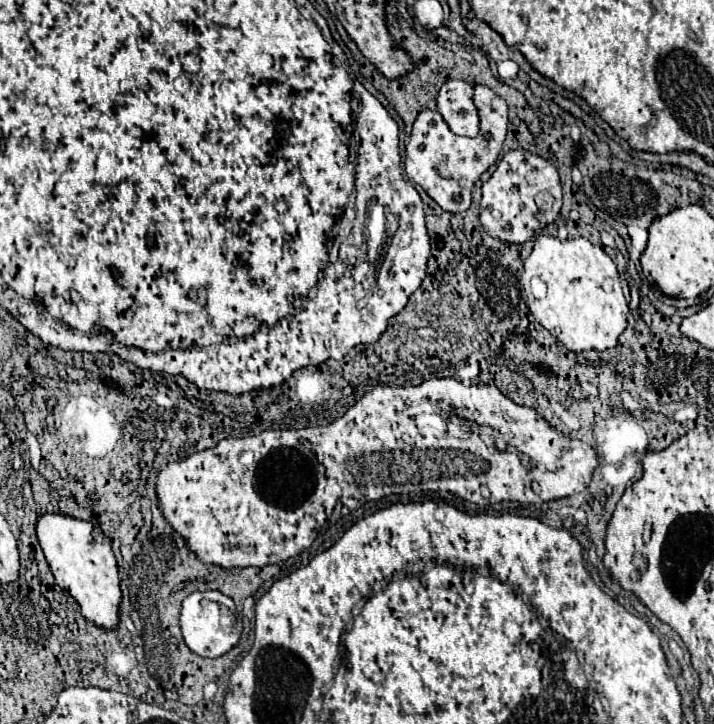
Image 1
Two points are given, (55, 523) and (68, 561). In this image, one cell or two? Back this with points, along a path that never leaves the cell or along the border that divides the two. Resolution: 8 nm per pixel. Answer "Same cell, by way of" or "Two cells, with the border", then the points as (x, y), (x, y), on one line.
Same cell, by way of (63, 542)

